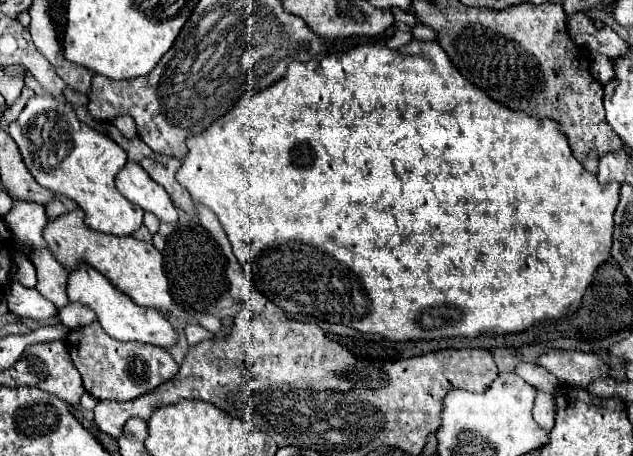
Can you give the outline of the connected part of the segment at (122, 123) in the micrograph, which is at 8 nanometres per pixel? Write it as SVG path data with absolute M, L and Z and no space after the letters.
M117 116L115 120L111 120L111 124L125 136L125 138L135 138L137 130L135 130L135 122L129 116Z

